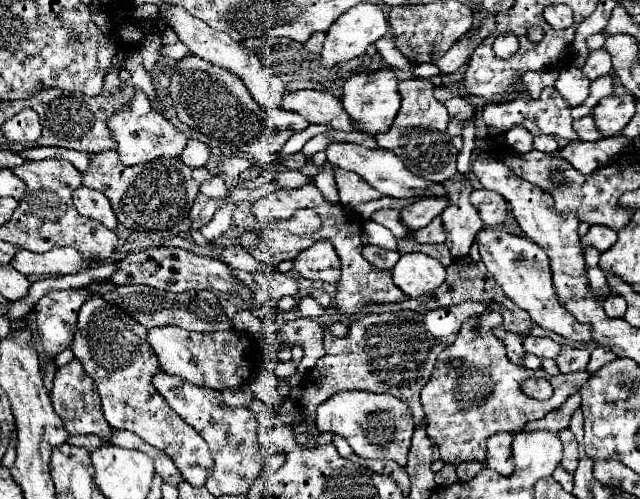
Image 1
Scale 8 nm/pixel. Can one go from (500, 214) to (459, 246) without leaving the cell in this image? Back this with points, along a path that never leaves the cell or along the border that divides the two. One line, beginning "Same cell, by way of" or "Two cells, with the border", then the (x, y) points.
Two cells, with the border (475, 190), (471, 195), (471, 203), (477, 206), (477, 211), (479, 211), (480, 218), (485, 225)

